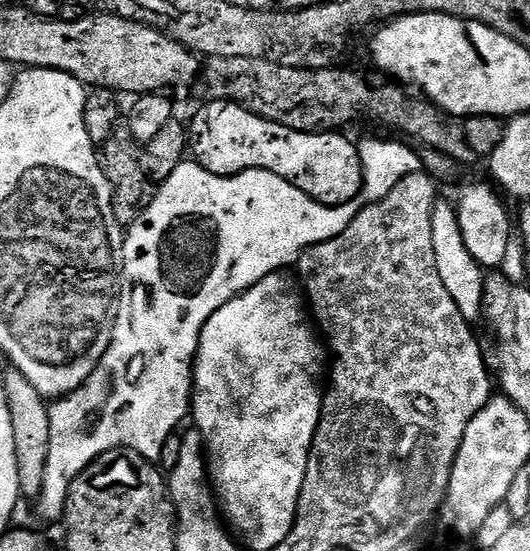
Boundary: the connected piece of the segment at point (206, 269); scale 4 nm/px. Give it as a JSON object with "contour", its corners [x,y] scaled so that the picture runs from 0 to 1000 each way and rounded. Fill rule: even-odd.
{"contour":[[[370,294],[330,301],[330,316],[302,328],[287,367],[234,423],[228,543],[213,612],[194,650],[160,695],[98,728],[96,813],[89,824],[89,868],[81,868],[81,889],[66,909],[72,933],[85,944],[113,946],[142,868],[174,835],[209,817],[245,813],[279,835],[302,837],[319,789],[347,755],[351,760],[358,753],[372,630],[398,570],[500,501],[528,495],[543,479],[558,481],[568,459],[587,446],[647,425],[681,379],[674,363],[626,374],[604,370],[504,309],[483,305],[442,319],[408,319]]]}

